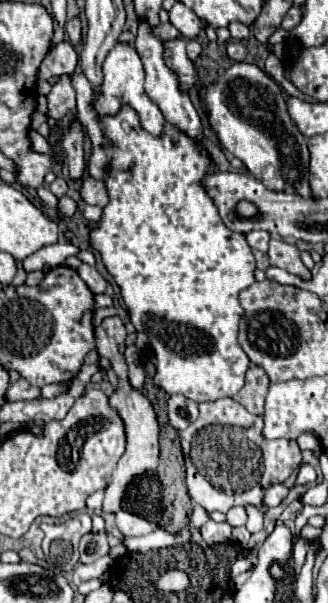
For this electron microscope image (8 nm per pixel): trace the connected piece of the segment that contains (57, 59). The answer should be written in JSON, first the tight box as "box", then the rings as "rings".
{"box":[37,42,77,80],"rings":[[[61,42],[55,48],[47,52],[43,58],[37,78],[47,80],[51,76],[63,76],[63,74],[73,74],[77,68],[77,54],[69,42]]]}

